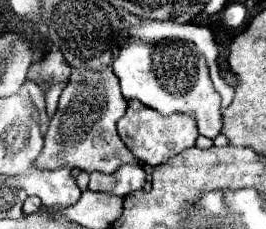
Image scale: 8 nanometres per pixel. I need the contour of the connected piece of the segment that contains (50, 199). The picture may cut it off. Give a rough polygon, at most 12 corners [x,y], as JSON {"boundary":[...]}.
{"boundary":[[69,167],[43,171],[25,187],[45,207],[71,207],[81,197]]}

